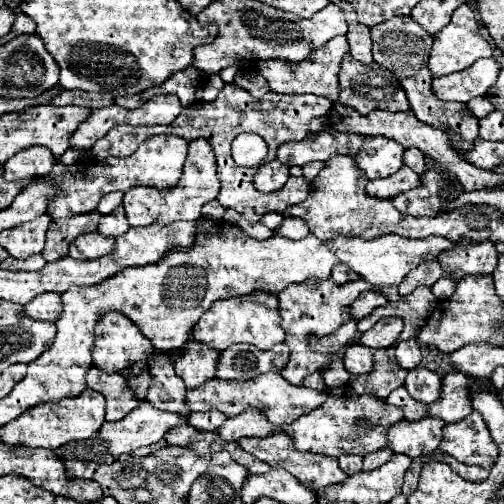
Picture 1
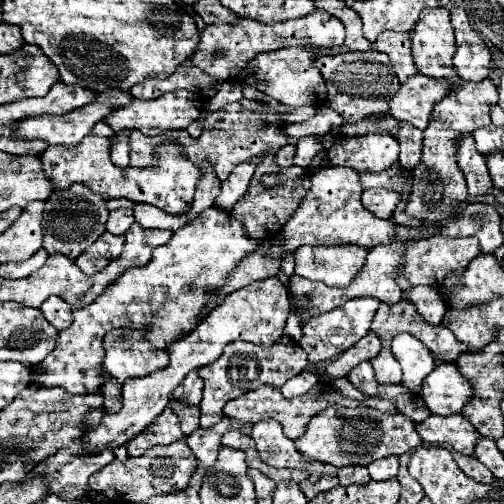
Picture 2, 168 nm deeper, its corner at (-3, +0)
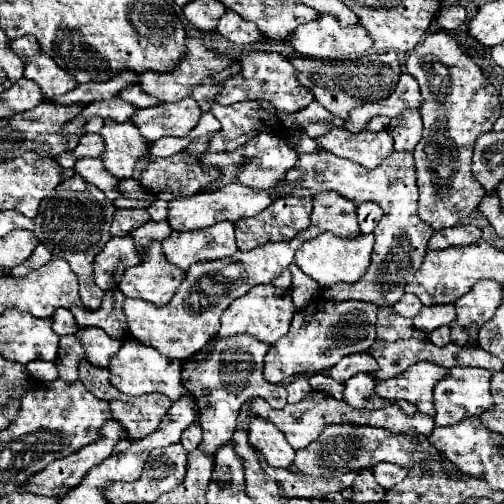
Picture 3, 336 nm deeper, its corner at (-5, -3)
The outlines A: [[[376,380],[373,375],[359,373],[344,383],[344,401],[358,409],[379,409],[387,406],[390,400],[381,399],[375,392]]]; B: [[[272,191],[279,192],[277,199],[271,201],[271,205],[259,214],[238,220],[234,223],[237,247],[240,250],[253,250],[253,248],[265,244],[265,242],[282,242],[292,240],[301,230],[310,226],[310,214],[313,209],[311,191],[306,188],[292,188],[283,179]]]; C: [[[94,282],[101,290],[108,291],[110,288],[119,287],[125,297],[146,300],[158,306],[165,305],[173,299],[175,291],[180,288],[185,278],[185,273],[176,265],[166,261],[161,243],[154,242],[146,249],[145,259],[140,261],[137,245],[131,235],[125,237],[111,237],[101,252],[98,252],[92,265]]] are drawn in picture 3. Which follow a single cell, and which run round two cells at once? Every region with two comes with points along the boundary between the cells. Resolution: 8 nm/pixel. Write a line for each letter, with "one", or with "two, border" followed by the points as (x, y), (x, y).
A: one
B: one
C: two, border (140, 261), (137, 265), (130, 266), (122, 274), (118, 286)

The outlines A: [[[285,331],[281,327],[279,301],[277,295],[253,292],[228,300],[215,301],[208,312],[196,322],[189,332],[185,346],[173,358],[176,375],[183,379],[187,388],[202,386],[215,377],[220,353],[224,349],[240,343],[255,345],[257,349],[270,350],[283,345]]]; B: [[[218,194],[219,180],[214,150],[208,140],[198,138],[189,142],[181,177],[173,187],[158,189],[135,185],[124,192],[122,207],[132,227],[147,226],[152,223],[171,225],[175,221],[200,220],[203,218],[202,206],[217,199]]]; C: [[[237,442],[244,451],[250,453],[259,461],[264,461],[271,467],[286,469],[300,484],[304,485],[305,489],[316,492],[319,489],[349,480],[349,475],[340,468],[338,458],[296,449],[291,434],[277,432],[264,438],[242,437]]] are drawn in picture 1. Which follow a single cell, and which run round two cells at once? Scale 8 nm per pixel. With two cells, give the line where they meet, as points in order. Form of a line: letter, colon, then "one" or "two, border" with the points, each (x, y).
A: two, border (191, 331), (197, 340), (220, 351)
B: one
C: one

